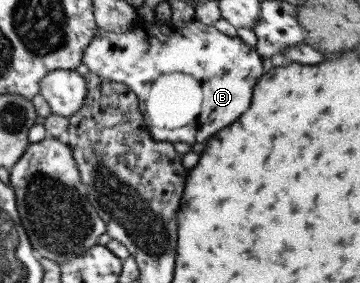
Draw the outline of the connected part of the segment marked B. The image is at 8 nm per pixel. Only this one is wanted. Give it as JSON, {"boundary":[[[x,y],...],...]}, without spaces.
{"boundary":[[[137,19],[127,32],[115,33],[101,30],[96,25],[91,42],[83,48],[80,63],[85,65],[89,72],[97,74],[102,79],[123,83],[130,91],[135,93],[139,101],[147,99],[151,83],[160,75],[167,75],[167,73],[189,75],[191,79],[195,79],[197,87],[201,89],[199,91],[201,93],[199,111],[193,115],[193,121],[185,121],[183,125],[175,127],[171,123],[171,127],[157,127],[161,131],[157,131],[157,135],[151,135],[151,139],[155,139],[155,141],[205,143],[213,133],[217,133],[223,125],[229,125],[231,121],[235,121],[249,107],[253,87],[263,75],[262,59],[261,56],[257,55],[254,47],[243,43],[240,38],[227,37],[227,35],[217,31],[213,25],[205,25],[195,19],[183,22],[179,26],[170,22],[167,24],[161,24],[159,21],[148,23],[145,20]]]}

